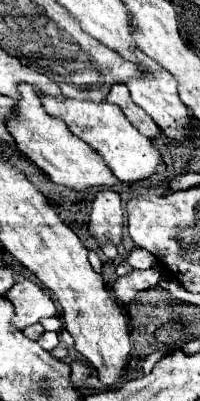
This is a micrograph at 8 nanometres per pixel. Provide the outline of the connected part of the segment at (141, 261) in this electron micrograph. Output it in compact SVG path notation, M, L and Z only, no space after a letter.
M135 248L128 256L128 262L134 269L150 269L157 258L142 248Z

